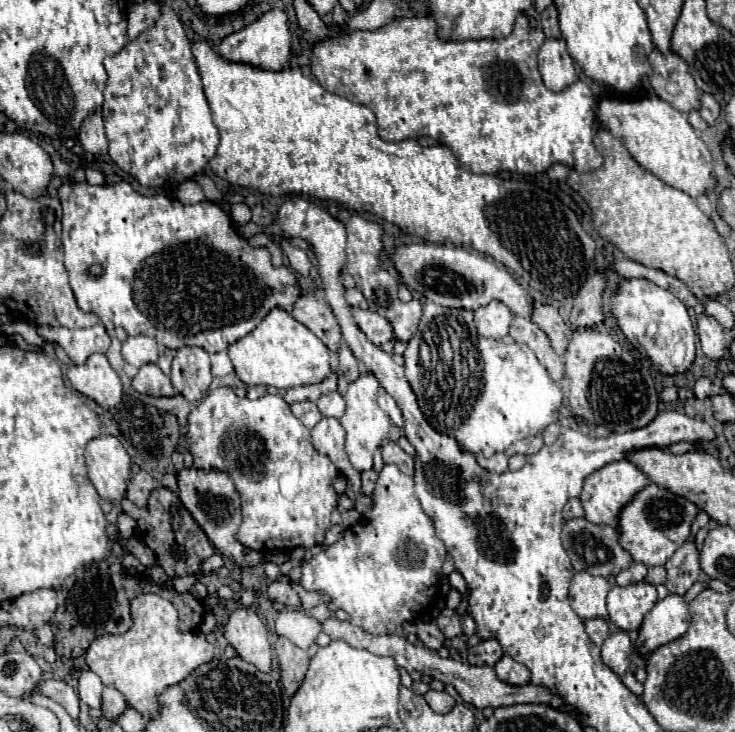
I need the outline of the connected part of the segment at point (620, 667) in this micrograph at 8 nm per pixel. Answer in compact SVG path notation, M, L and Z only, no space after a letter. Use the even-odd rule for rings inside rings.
M624 631L612 633L602 645L602 659L616 675L624 675L626 669L630 667L630 653L632 643Z

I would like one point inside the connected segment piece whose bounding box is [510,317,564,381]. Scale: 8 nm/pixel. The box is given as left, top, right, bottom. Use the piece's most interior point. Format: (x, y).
(522, 331)

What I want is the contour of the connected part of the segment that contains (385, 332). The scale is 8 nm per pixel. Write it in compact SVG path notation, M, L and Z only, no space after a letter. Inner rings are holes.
M354 309L354 319L356 319L358 327L366 333L366 337L368 337L374 345L384 345L384 343L388 343L388 341L394 339L394 335L392 335L392 325L388 323L388 319L384 319L384 317L378 315L376 311Z

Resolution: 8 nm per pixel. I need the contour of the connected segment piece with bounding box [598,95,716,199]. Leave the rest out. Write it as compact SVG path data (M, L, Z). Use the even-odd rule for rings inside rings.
M644 95L640 99L602 99L598 103L598 117L646 171L654 173L670 187L684 191L692 199L698 199L716 187L712 155L706 143L692 129L684 113L676 111L670 103L664 103L660 97Z

